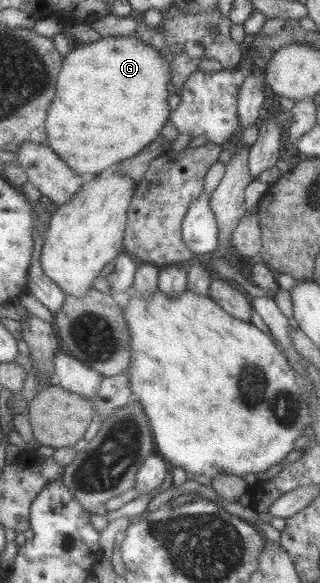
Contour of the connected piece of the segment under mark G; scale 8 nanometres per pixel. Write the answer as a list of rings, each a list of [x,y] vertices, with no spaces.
[[[132,35],[100,37],[96,41],[83,43],[62,58],[55,98],[47,110],[44,124],[47,145],[75,174],[83,178],[110,171],[120,160],[137,154],[155,140],[168,121],[168,82],[167,61],[152,44],[148,45]]]

